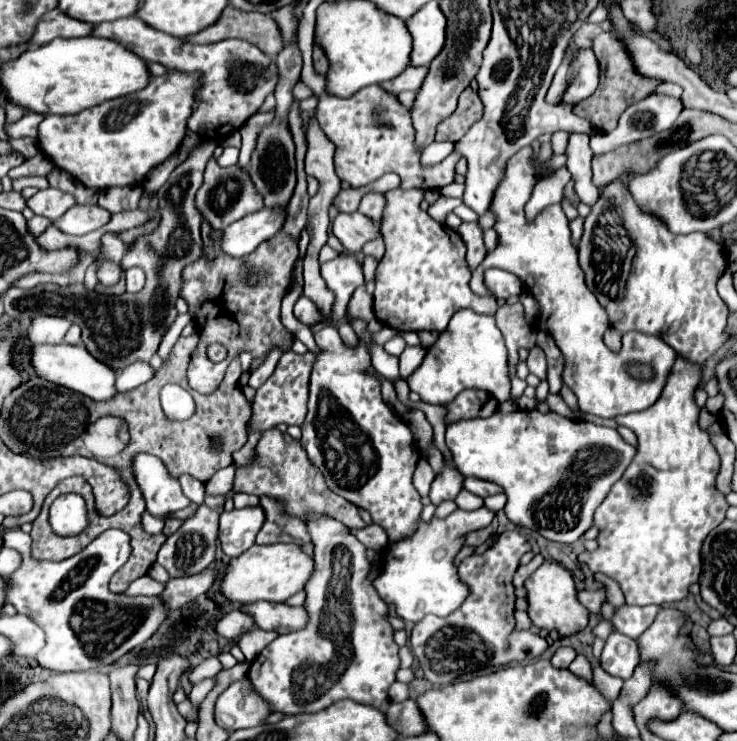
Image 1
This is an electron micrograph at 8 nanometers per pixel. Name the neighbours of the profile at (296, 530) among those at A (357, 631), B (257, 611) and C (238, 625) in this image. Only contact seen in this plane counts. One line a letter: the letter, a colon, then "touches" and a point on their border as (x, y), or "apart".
A: touches (310, 537)
B: apart
C: apart

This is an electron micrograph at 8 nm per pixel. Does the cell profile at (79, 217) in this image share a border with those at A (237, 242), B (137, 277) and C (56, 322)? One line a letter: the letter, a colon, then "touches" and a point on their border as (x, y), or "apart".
A: apart
B: apart
C: apart

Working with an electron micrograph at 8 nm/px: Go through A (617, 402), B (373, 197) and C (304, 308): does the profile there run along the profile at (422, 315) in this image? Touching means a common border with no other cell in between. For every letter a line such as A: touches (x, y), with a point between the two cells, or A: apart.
A: touches (472, 290)
B: touches (385, 205)
C: apart

